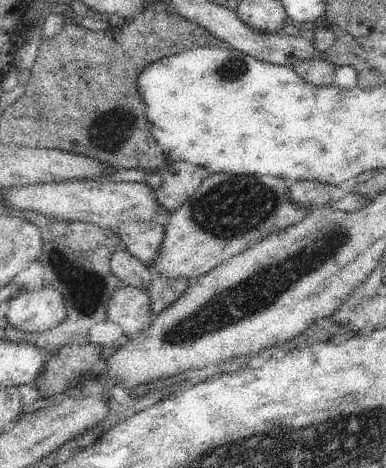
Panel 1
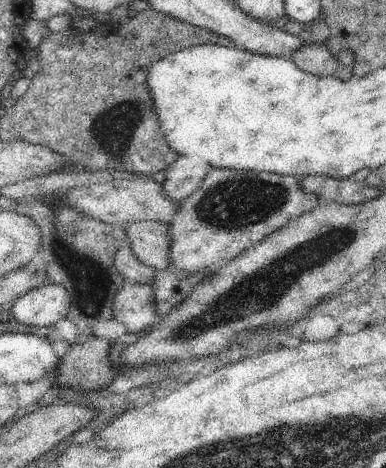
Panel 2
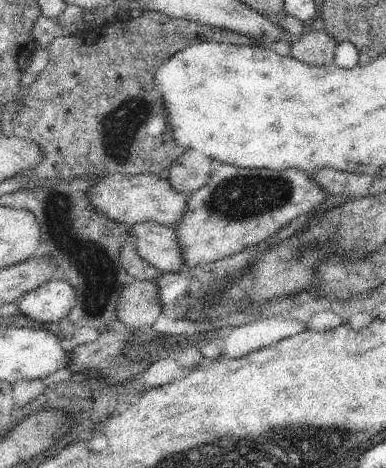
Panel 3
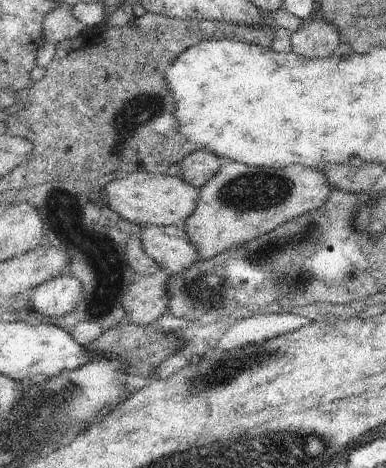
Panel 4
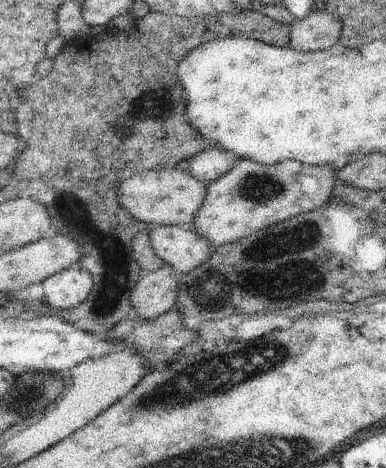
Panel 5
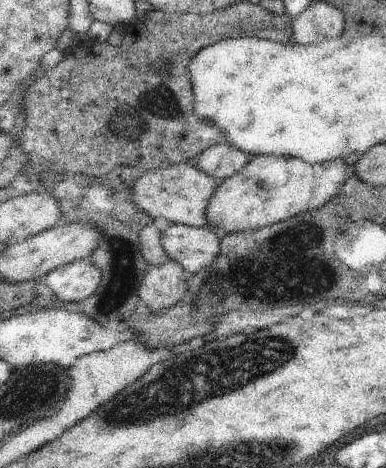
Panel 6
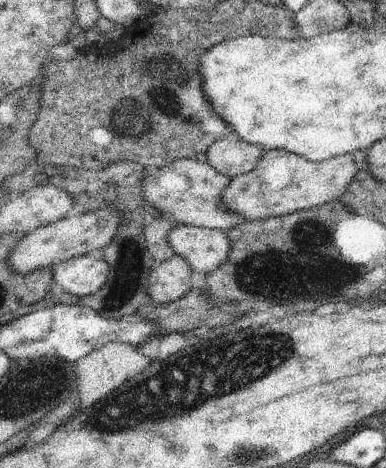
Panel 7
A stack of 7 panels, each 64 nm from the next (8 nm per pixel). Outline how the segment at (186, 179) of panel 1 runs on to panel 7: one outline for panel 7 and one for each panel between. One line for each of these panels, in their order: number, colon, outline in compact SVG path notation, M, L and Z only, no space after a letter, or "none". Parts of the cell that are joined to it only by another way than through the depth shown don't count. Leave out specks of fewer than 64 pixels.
2: M179 156L167 170L165 170L165 182L161 194L167 196L171 202L181 204L187 200L195 190L201 186L205 176L211 172L207 162L195 158L195 156Z
3: M185 152L179 156L167 170L169 170L169 184L175 192L193 196L205 182L209 180L213 168L217 168L219 162L213 162L207 156L201 156L199 152Z
4: M197 150L191 152L189 156L185 156L179 162L179 172L181 172L181 180L189 186L195 188L203 188L225 164L229 164L229 158L223 156L215 156L207 150Z
5: M205 148L187 160L187 164L189 164L187 172L189 172L189 178L193 178L195 182L211 184L213 180L223 176L227 170L231 170L239 162L241 160L233 158L231 154L227 154L223 150Z
6: M213 144L209 146L203 154L197 156L195 168L207 176L217 178L217 180L225 180L229 176L233 176L235 172L239 172L249 160L253 160L255 156L247 154L241 148L233 148L229 144Z
7: M231 132L227 138L221 138L219 142L209 146L209 150L205 152L205 162L217 174L233 180L241 174L249 174L249 170L253 170L263 154L265 152L259 146L251 146Z

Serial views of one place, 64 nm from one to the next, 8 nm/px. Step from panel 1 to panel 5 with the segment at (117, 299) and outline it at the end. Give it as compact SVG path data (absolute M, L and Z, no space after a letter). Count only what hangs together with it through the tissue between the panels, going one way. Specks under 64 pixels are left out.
M167 264L151 274L141 274L141 280L129 296L129 306L133 308L131 318L139 322L153 322L173 310L179 278L181 274L175 274Z

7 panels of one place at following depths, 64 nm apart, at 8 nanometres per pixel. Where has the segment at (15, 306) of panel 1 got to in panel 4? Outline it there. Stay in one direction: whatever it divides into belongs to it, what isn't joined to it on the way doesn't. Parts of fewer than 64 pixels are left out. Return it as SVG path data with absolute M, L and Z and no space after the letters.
M69 274L49 278L47 282L35 288L33 298L29 300L31 310L55 320L73 312L81 300L81 282L83 280L77 280Z

